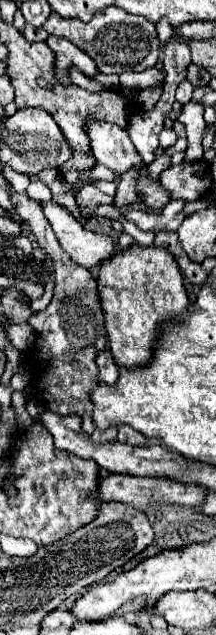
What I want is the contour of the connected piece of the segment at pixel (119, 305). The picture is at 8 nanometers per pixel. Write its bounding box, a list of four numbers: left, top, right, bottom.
[96,243,188,367]

